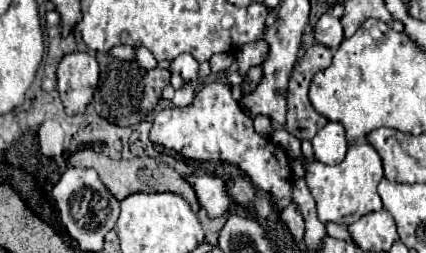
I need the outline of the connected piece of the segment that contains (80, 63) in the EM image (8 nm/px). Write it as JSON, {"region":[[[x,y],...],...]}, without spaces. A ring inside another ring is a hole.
{"region":[[[71,52],[63,56],[57,68],[57,92],[69,116],[85,112],[93,100],[99,80],[99,66],[89,52]]]}

